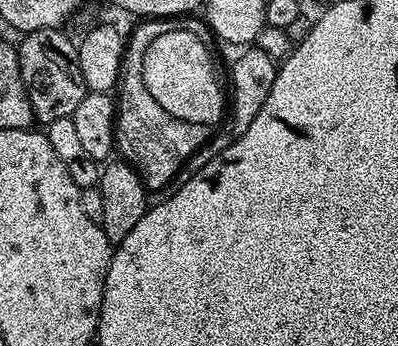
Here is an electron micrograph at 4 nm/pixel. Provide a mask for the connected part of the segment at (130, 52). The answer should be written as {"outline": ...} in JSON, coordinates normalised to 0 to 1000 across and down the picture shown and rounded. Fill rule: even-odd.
{"outline":[[[389,49],[352,66],[359,69],[324,101],[309,162],[309,211],[294,254],[289,408],[296,445],[309,445],[302,451],[357,512],[372,555],[394,558],[460,486],[472,454],[530,399],[530,387],[510,379],[510,367],[470,367],[470,355],[440,355],[440,344],[420,344],[420,332],[410,332],[410,321],[379,298],[379,275],[359,263],[359,240],[349,240],[359,147],[369,147],[369,124],[379,124],[399,90],[420,90],[420,49]]]}

